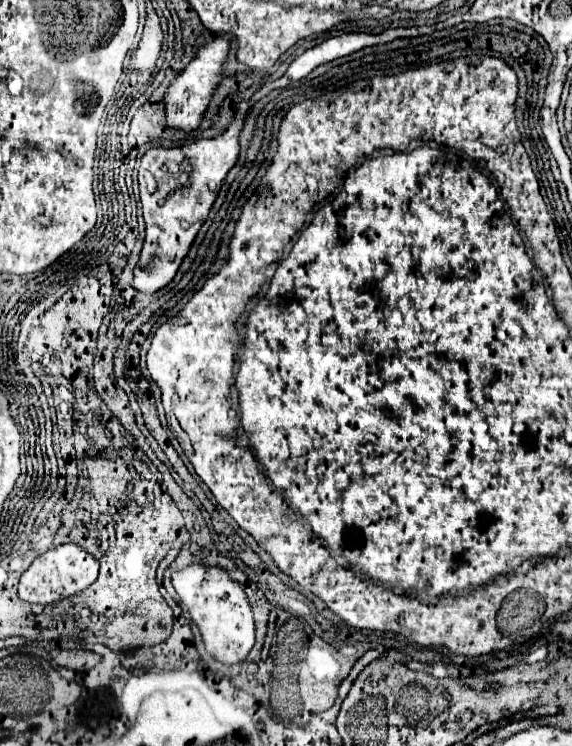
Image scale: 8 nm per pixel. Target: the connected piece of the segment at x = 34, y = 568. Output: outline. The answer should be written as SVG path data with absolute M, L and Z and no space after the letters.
M62 544L54 550L48 550L46 554L38 556L30 568L20 578L18 594L22 600L32 604L52 604L66 600L82 590L86 590L94 580L98 578L98 562L94 556L84 552L76 544Z

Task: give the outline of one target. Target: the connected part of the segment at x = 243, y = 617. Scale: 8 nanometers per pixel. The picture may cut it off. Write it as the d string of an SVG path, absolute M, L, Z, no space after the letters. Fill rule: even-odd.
M192 564L172 576L172 584L188 608L190 618L196 622L206 652L224 666L236 666L246 660L254 646L254 620L246 594L240 584L234 582L226 570Z

